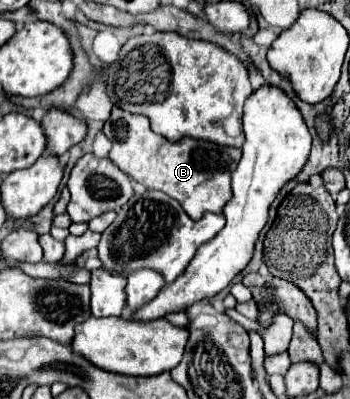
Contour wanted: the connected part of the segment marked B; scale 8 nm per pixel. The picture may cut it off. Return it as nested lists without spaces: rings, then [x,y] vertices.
[[[113,107],[111,117],[105,121],[103,133],[113,143],[109,159],[117,167],[143,183],[147,189],[157,189],[177,199],[191,219],[201,219],[205,211],[221,213],[231,197],[231,171],[241,159],[241,151],[235,147],[221,147],[211,141],[199,141],[183,137],[179,141],[169,141],[163,135],[151,131],[149,119],[145,115],[135,115]]]

